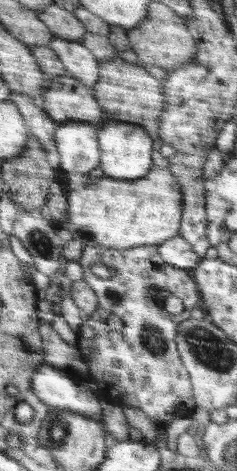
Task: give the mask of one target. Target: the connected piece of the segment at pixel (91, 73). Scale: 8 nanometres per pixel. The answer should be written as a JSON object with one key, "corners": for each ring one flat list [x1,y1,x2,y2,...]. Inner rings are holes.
{"corners":[[67,38,52,40,49,47,66,68,66,76,78,79,83,85,93,88,100,76,99,60,81,41,69,41]]}

